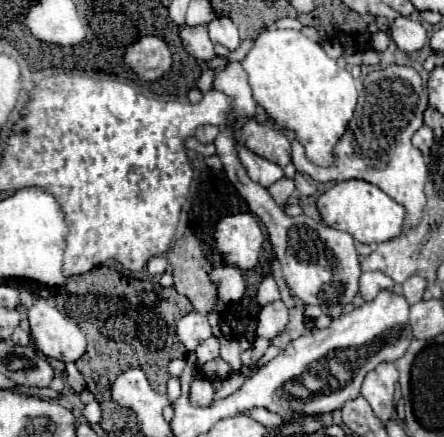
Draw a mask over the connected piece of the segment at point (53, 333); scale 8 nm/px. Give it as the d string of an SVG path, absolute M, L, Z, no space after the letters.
M37 299L29 307L29 323L39 351L49 357L75 363L87 349L83 331L47 299Z

